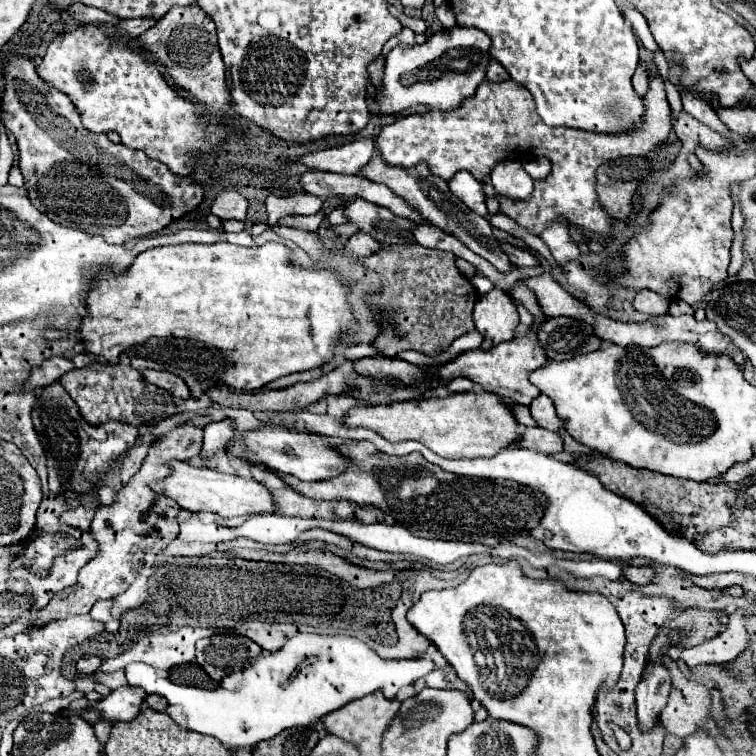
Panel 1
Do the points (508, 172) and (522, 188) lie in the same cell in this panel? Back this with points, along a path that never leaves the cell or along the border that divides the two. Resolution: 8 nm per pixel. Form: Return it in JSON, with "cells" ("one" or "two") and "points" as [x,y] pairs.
{"cells":"one","points":[[512,187]]}

